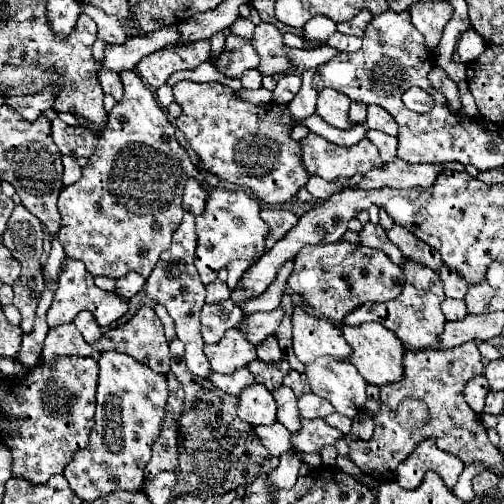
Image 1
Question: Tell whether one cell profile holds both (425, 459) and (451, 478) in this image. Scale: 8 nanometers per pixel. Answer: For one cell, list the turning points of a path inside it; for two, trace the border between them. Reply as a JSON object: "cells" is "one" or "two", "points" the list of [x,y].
{"cells":"one","points":[[445,457]]}

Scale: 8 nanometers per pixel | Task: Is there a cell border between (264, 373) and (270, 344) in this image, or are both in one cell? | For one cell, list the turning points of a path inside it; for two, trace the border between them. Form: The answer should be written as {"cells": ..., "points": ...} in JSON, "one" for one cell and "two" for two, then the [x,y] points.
{"cells":"two","points":[[258,358],[261,361],[270,364],[278,363],[279,361],[282,361],[284,358]]}

